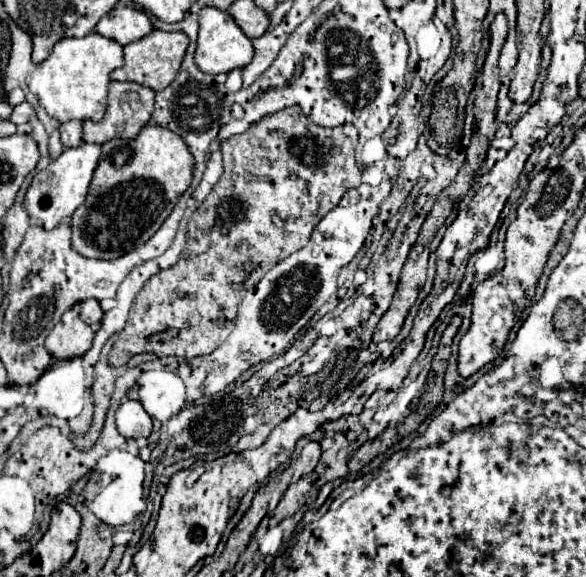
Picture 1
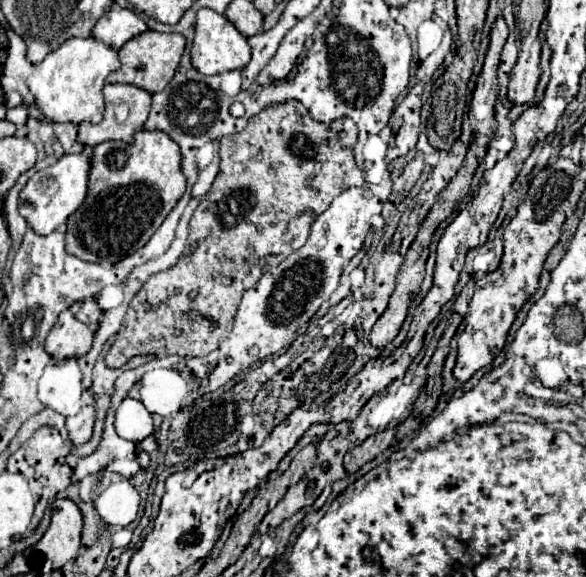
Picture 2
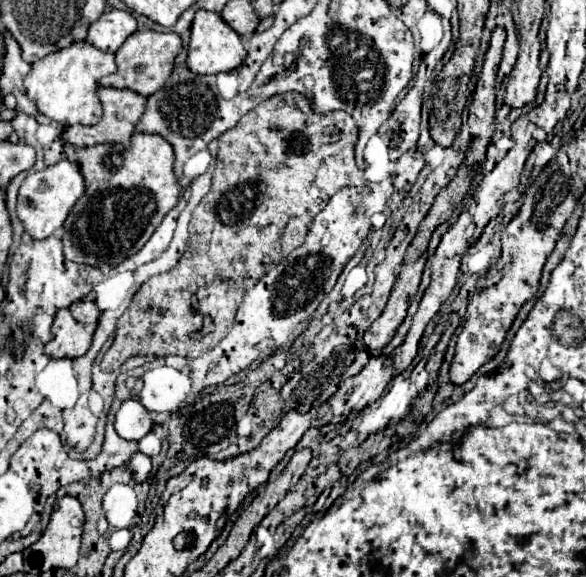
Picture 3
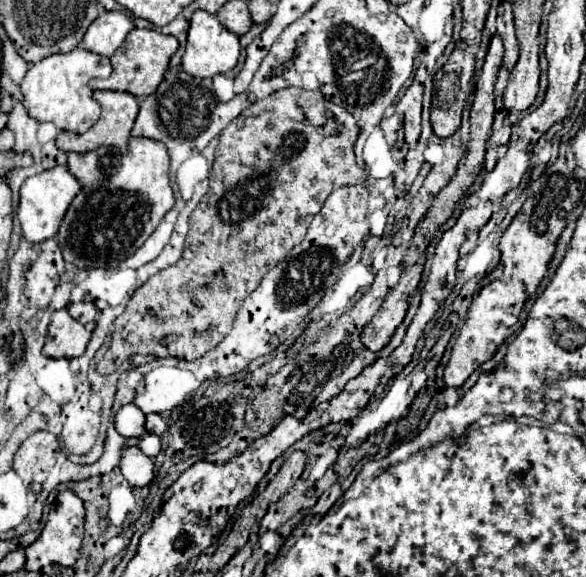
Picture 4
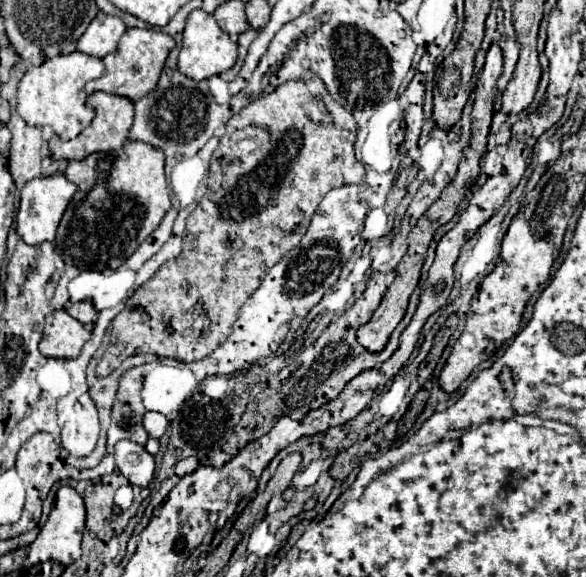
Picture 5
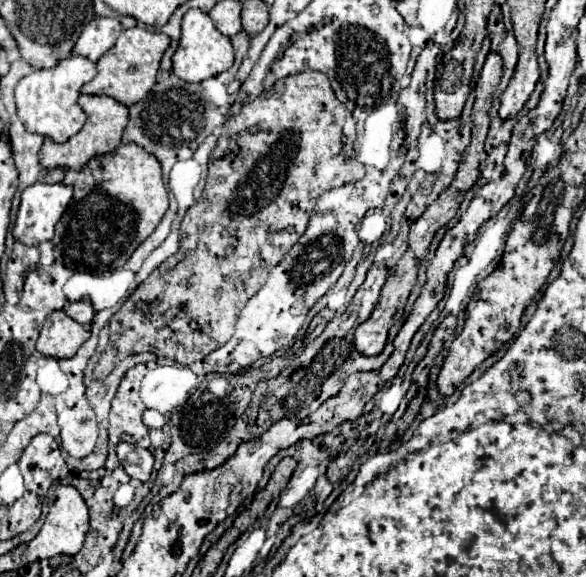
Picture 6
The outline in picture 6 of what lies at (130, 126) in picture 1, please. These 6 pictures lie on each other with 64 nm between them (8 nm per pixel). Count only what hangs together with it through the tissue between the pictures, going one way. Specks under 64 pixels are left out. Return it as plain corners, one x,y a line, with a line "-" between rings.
80,96
78,104
88,116
84,128
64,144
54,144
50,138
44,138
44,144
38,154
40,166
44,170
52,170
58,166
68,168
68,170
82,170
90,158
100,156
100,154
112,154
120,146
122,132
128,124
128,108
108,96

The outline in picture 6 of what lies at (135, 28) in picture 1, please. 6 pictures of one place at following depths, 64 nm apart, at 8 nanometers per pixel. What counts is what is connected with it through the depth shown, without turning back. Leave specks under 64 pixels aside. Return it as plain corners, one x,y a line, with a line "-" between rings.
94,18
82,30
80,38
76,40
76,46
72,48
72,54
98,62
98,58
114,46
120,32
122,32
122,26
116,18

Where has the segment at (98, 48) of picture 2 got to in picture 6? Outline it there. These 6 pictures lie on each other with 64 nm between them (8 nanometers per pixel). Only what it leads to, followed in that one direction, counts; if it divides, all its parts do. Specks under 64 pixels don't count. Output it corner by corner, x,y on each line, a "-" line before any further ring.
68,56
50,70
34,70
30,76
22,78
16,86
16,106
18,118
28,132
52,138
52,142
66,142
70,136
78,134
86,122
84,110
78,106
80,88
96,76
96,64
82,56

